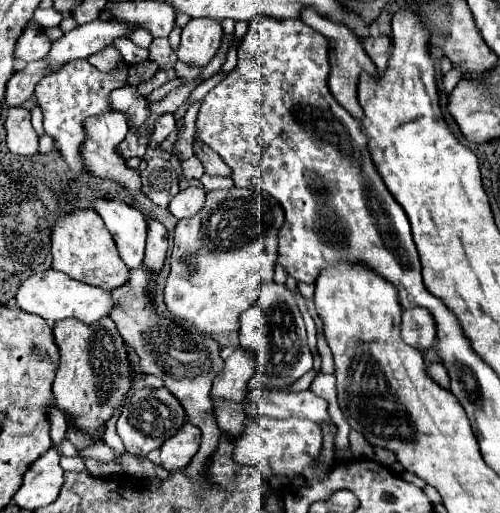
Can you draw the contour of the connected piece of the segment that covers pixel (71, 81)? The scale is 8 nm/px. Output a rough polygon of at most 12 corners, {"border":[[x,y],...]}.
{"border":[[76,59],[42,77],[36,103],[70,169],[86,117],[110,109],[128,67]]}

